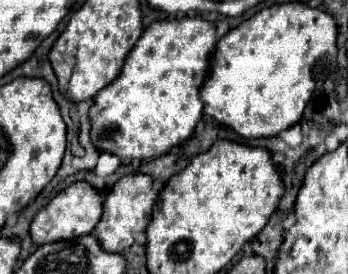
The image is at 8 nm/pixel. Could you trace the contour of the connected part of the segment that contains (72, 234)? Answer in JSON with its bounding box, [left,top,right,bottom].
[29,182,101,246]

